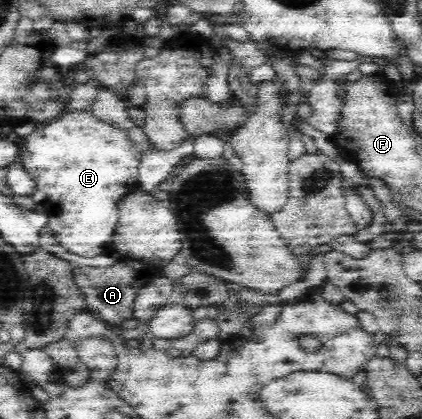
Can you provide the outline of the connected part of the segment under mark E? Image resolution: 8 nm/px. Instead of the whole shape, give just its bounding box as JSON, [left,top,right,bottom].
[20,110,142,257]

